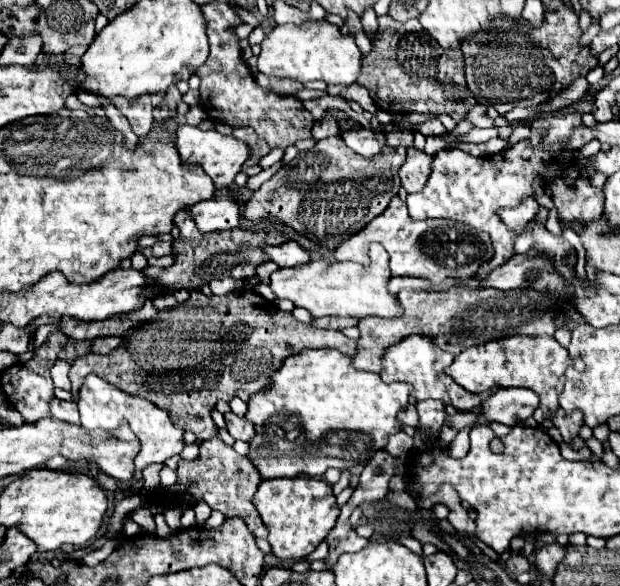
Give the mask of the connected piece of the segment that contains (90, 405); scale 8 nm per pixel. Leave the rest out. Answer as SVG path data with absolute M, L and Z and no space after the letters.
M88 374L82 388L80 388L80 398L78 398L78 408L80 408L80 424L86 430L114 430L118 426L122 426L122 422L128 422L132 432L140 438L140 452L134 460L136 470L144 470L150 464L156 462L164 462L176 454L182 452L184 442L182 442L182 430L172 426L170 416L160 410L158 406L154 406L148 400L142 400L138 396L130 396L120 392L118 388L114 388L112 384L108 384L106 380L102 380L96 374Z

